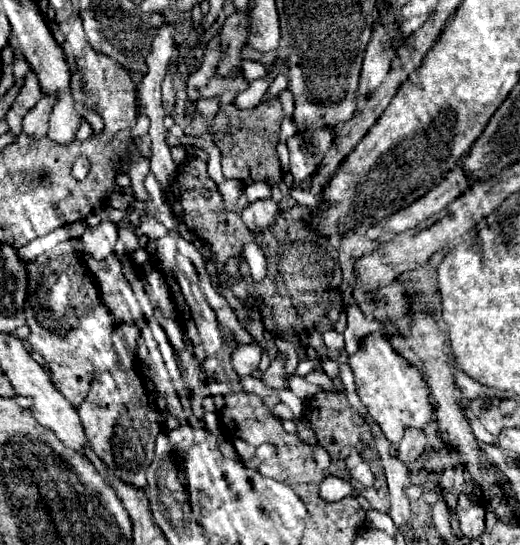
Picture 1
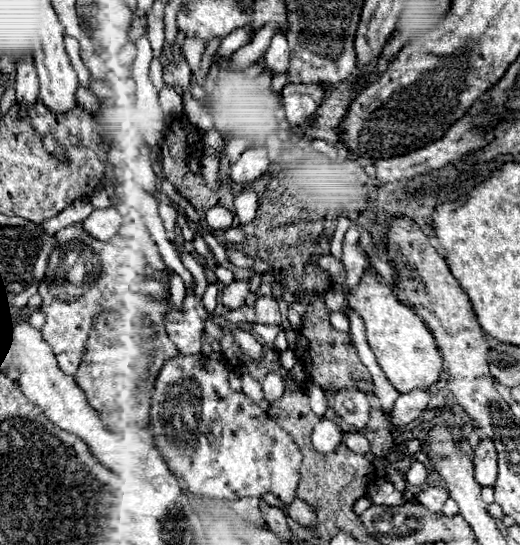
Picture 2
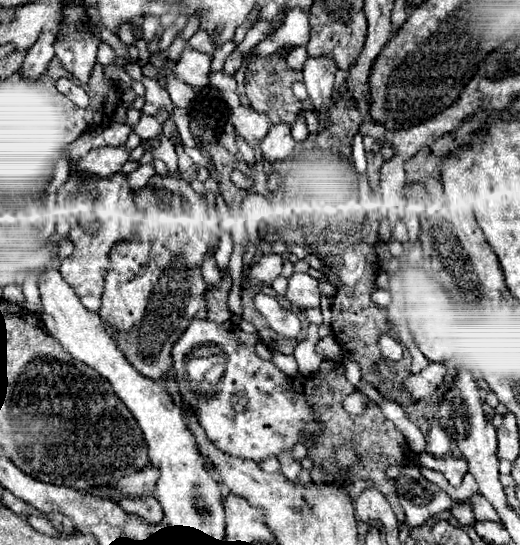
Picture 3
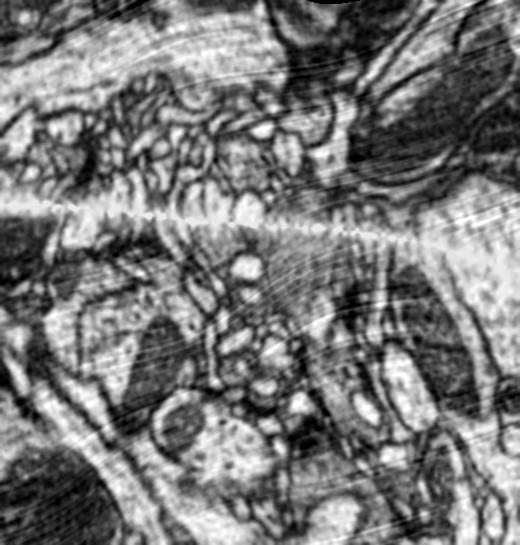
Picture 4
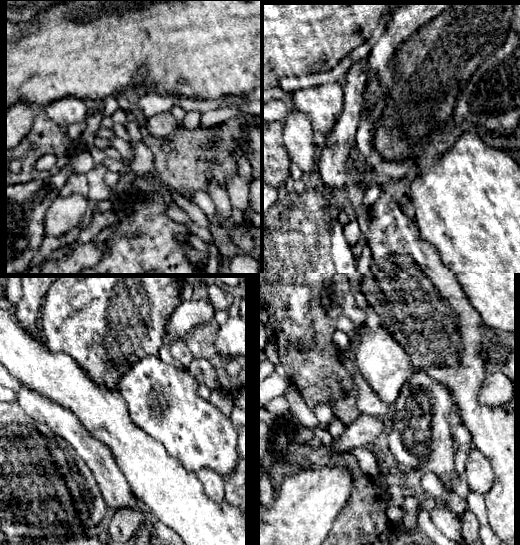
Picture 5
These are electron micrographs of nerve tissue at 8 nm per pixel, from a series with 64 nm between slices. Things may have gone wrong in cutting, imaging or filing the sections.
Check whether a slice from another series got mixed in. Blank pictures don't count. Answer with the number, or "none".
none

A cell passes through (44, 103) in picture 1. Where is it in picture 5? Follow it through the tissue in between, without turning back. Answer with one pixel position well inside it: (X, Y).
(11, 128)

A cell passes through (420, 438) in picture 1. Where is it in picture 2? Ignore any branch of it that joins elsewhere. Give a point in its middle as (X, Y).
(411, 405)

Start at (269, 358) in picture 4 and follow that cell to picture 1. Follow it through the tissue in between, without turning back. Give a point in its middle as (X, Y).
(275, 377)

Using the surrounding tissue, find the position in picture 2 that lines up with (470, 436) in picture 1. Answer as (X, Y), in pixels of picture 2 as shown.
(486, 391)

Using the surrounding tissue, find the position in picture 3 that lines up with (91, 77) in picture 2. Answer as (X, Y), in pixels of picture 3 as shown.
(112, 33)

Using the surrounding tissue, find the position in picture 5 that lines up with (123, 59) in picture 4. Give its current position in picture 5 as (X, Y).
(115, 45)

